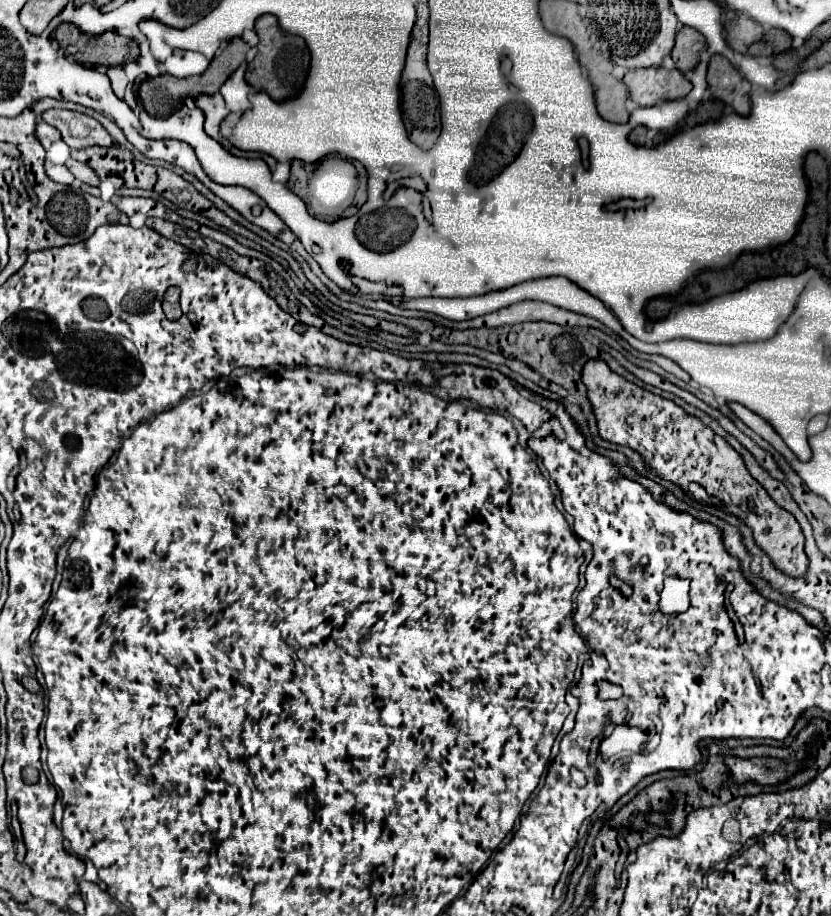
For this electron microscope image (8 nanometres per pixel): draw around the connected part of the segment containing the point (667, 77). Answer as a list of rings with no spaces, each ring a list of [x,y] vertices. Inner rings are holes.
[[[652,68],[652,70],[632,70],[624,76],[624,84],[630,88],[630,100],[640,106],[654,106],[664,100],[684,98],[692,84],[682,72]]]

